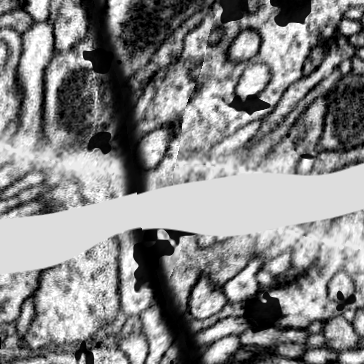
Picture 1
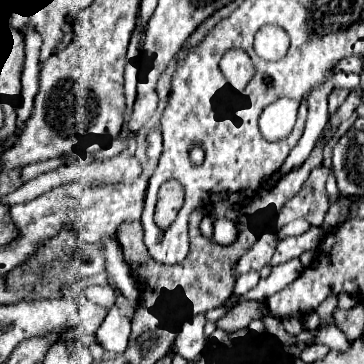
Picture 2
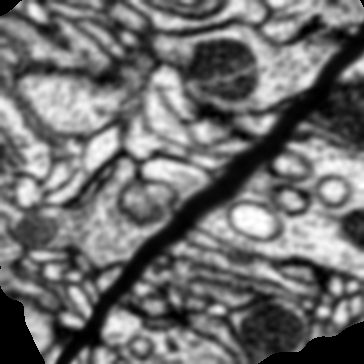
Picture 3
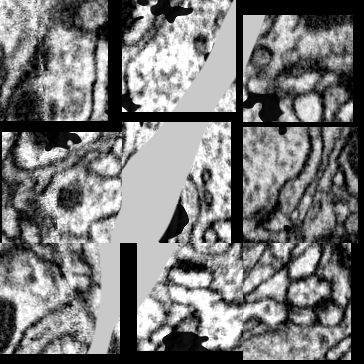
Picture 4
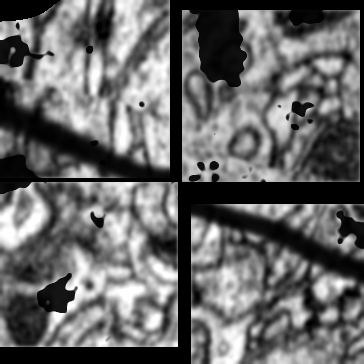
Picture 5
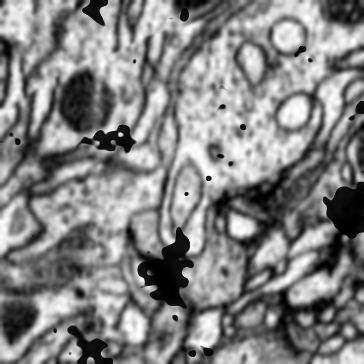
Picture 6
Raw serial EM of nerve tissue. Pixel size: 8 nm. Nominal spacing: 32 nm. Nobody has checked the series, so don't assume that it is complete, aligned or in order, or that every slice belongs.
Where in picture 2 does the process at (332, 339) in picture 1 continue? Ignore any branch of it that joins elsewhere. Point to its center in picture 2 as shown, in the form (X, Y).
(326, 312)

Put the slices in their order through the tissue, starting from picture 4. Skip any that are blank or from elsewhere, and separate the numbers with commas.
4, 5, 6, 2, 3, 1

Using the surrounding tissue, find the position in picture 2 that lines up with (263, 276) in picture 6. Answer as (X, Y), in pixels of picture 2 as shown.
(247, 283)

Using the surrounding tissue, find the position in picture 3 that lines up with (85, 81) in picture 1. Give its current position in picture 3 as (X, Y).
(244, 61)

